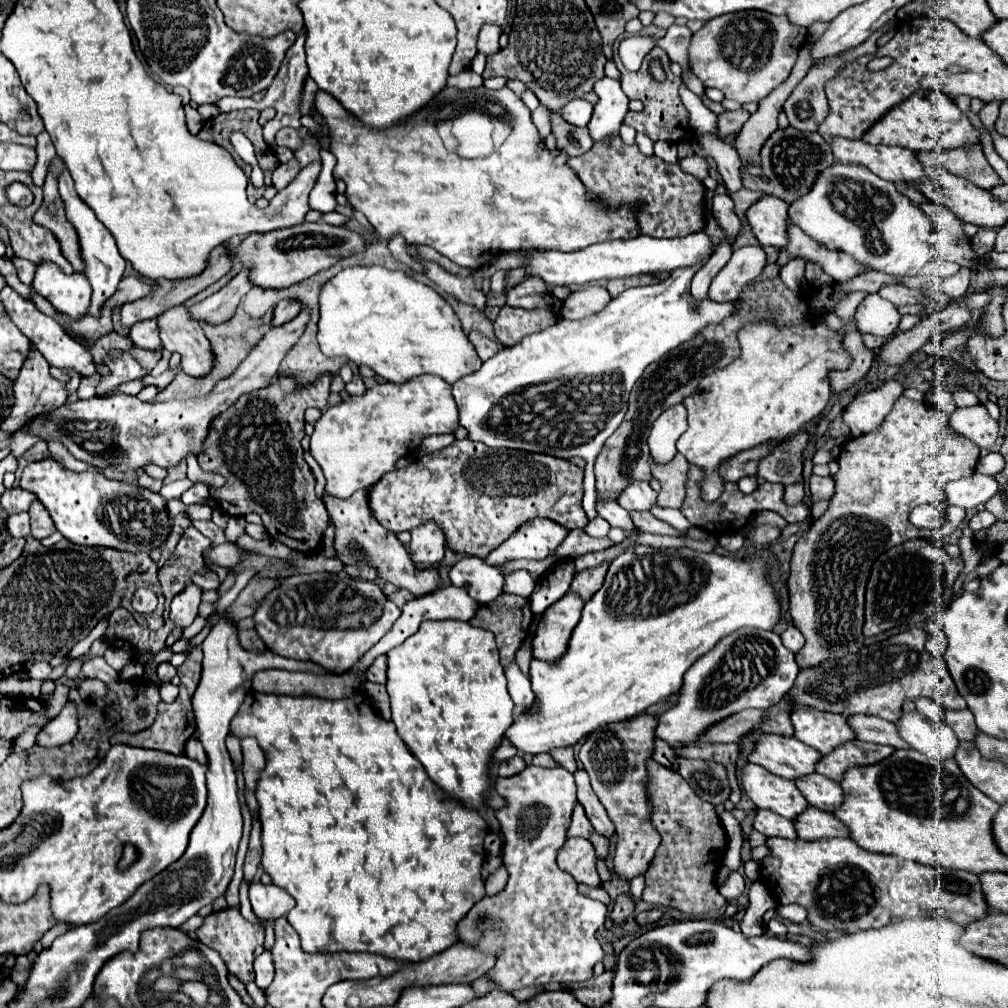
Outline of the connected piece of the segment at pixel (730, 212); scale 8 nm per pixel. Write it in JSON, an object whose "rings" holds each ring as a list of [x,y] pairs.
{"rings":[[[714,196],[712,200],[712,214],[714,218],[720,222],[720,228],[726,230],[726,234],[736,240],[740,230],[742,230],[742,222],[734,212],[734,202],[730,196]]]}

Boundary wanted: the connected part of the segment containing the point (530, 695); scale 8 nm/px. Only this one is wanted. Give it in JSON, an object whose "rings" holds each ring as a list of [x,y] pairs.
{"rings":[[[516,664],[508,666],[506,670],[506,678],[508,678],[508,692],[514,700],[514,704],[522,710],[530,708],[534,704],[534,692],[530,688],[530,678],[526,678]]]}

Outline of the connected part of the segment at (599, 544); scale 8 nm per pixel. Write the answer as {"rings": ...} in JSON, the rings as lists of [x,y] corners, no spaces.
{"rings":[[[570,530],[568,538],[556,548],[554,556],[572,560],[594,550],[606,550],[610,544],[612,544],[610,538],[592,538],[584,530]]]}

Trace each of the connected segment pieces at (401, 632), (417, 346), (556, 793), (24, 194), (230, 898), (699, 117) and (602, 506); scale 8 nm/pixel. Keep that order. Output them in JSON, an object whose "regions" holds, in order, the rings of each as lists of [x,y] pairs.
{"regions":[[[[446,586],[446,588],[440,588],[440,590],[432,592],[432,594],[426,594],[426,596],[422,596],[422,598],[414,598],[412,602],[408,602],[408,604],[402,608],[402,616],[394,622],[392,630],[390,630],[376,646],[372,646],[372,648],[362,656],[362,660],[354,666],[354,670],[360,670],[360,668],[364,670],[364,668],[368,668],[368,666],[374,662],[376,656],[386,654],[386,652],[392,650],[394,646],[402,644],[408,636],[416,634],[416,630],[418,630],[418,626],[420,626],[422,622],[426,622],[426,620],[448,620],[448,618],[464,620],[464,622],[466,622],[466,620],[470,620],[470,618],[474,616],[476,608],[478,608],[478,602],[472,600],[464,590],[458,590],[456,586]]],[[[382,266],[344,268],[332,280],[322,284],[318,342],[326,356],[346,356],[358,366],[372,368],[388,382],[406,382],[420,374],[436,374],[448,384],[454,384],[482,366],[482,360],[468,342],[450,304],[432,288],[412,280],[402,270],[386,270]]],[[[526,766],[520,774],[512,778],[496,778],[496,792],[506,798],[508,806],[496,812],[506,844],[518,844],[518,848],[506,848],[504,856],[510,860],[510,878],[502,892],[494,896],[484,896],[478,900],[464,920],[458,922],[458,938],[484,954],[498,952],[496,964],[486,972],[496,988],[512,992],[524,986],[544,986],[550,982],[586,982],[592,978],[592,968],[602,960],[602,946],[596,940],[596,930],[606,920],[606,906],[598,900],[586,898],[576,890],[576,880],[562,872],[556,864],[556,854],[566,840],[566,830],[570,826],[570,816],[576,806],[576,784],[574,776],[562,768],[538,768]]],[[[10,184],[6,188],[8,200],[16,206],[30,206],[32,204],[32,192],[28,188],[24,188],[24,190],[16,190],[16,188],[18,188],[18,184]]],[[[242,838],[240,840],[240,848],[238,848],[238,860],[236,860],[236,872],[234,872],[234,878],[232,878],[232,882],[230,882],[230,886],[228,886],[228,890],[226,890],[226,894],[224,894],[224,898],[226,898],[226,902],[228,902],[228,906],[240,906],[240,900],[238,900],[238,888],[240,888],[240,884],[242,884],[242,864],[244,864],[244,856],[246,856],[246,848],[248,848],[248,840],[250,838]]],[[[684,80],[680,84],[680,98],[682,98],[682,104],[686,106],[686,110],[690,114],[690,126],[692,126],[694,136],[700,136],[700,134],[706,134],[706,132],[716,134],[716,114],[710,112],[702,104],[702,100],[688,90]]],[[[596,502],[596,512],[610,524],[620,524],[622,528],[630,528],[632,520],[628,516],[628,510],[624,510],[618,502]]]]}

